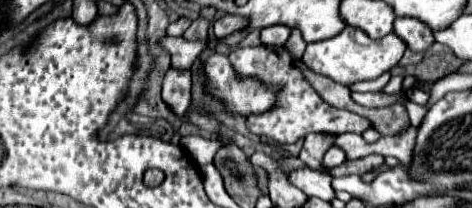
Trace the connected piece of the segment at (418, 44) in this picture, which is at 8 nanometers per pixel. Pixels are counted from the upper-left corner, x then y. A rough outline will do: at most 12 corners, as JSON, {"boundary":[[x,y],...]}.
{"boundary":[[396,18],[398,34],[414,52],[426,52],[434,36],[414,18]]}

